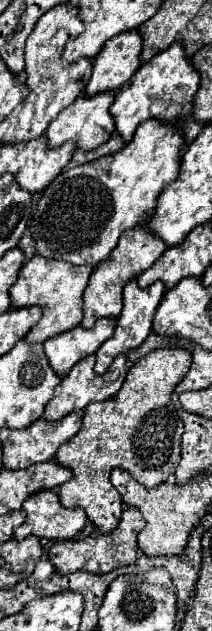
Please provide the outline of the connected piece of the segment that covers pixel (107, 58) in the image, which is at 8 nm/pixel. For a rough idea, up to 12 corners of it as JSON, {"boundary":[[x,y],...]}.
{"boundary":[[124,31],[94,59],[86,95],[120,89],[142,65],[142,35]]}

